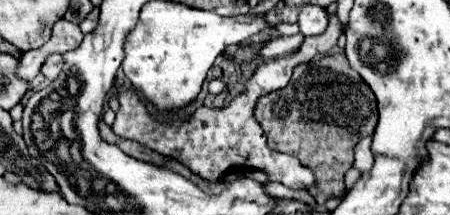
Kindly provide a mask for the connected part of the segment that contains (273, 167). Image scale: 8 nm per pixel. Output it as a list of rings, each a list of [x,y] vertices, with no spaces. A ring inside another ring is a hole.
[[[330,16],[328,30],[320,36],[306,38],[298,52],[294,52],[292,56],[282,56],[282,58],[274,58],[274,60],[266,60],[266,62],[258,64],[252,78],[246,82],[244,92],[240,92],[228,106],[224,106],[224,108],[200,106],[190,120],[176,118],[176,120],[160,122],[148,114],[146,104],[142,102],[142,98],[138,96],[136,90],[122,90],[118,96],[120,110],[116,112],[112,130],[122,138],[136,140],[142,146],[146,146],[162,156],[182,162],[184,166],[190,168],[192,174],[196,174],[208,182],[218,182],[228,172],[244,174],[248,170],[262,170],[262,172],[266,172],[270,182],[280,182],[294,190],[308,190],[308,188],[316,186],[316,178],[314,178],[312,170],[308,170],[306,166],[302,168],[302,164],[294,156],[270,150],[266,146],[266,136],[254,118],[254,108],[256,108],[256,102],[260,96],[288,86],[292,70],[296,66],[310,62],[316,54],[324,54],[324,52],[330,52],[332,48],[336,48],[336,40],[340,34],[342,34],[342,28],[340,28],[338,16]]]

